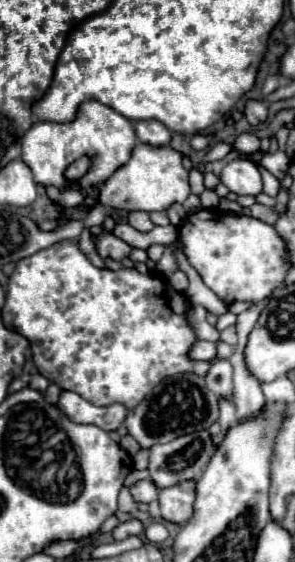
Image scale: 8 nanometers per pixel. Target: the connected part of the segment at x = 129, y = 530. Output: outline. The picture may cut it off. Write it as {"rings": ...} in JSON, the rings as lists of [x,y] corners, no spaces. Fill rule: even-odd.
{"rings":[[[130,518],[130,520],[122,522],[122,524],[118,524],[118,526],[114,528],[112,536],[114,536],[114,540],[124,540],[124,538],[128,538],[128,536],[132,536],[132,534],[142,534],[142,532],[144,532],[142,522],[136,520],[136,518]]]}

